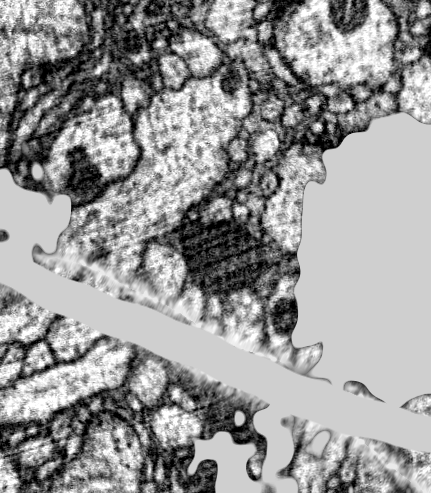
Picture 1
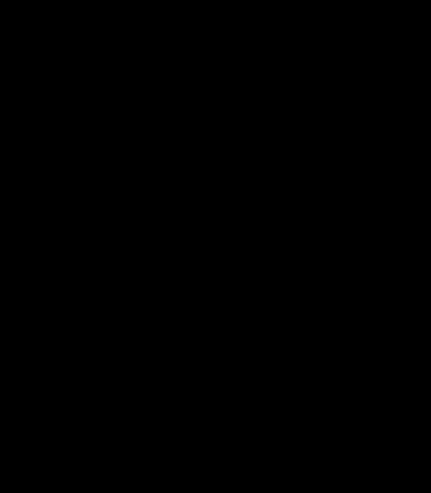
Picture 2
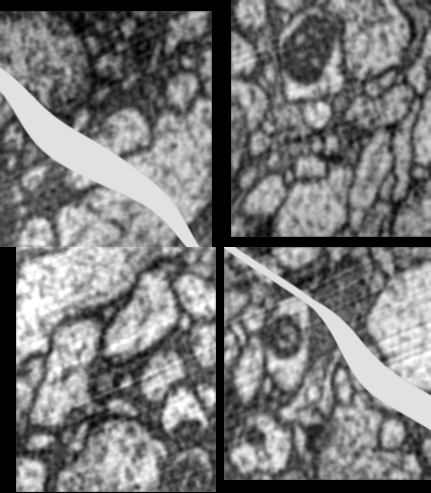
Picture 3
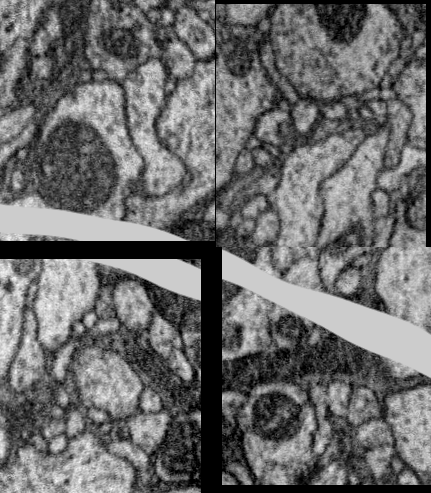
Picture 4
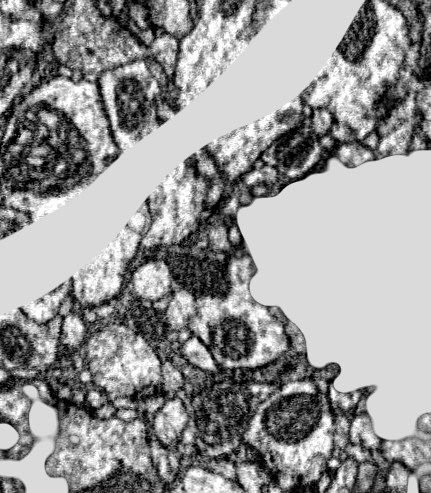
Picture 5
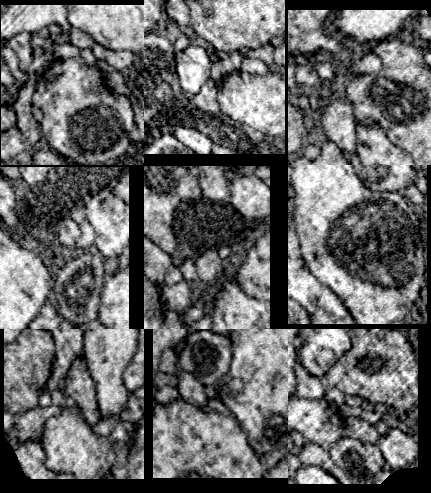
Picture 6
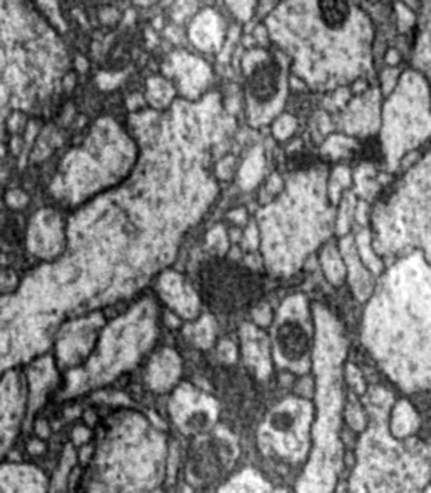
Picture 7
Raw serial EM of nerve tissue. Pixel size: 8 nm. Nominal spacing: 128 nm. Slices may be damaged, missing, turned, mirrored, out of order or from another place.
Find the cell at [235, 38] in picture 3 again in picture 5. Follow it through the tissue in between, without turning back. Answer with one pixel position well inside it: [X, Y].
[165, 8]

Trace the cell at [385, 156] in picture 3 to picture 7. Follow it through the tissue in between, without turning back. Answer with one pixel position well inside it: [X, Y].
[341, 178]

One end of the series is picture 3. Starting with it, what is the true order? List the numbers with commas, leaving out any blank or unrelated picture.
3, 7, 1, 4, 6, 5

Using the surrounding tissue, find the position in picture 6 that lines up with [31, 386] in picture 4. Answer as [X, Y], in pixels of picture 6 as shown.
[322, 92]

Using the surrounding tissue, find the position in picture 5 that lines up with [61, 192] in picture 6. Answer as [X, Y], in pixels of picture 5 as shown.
[333, 369]

